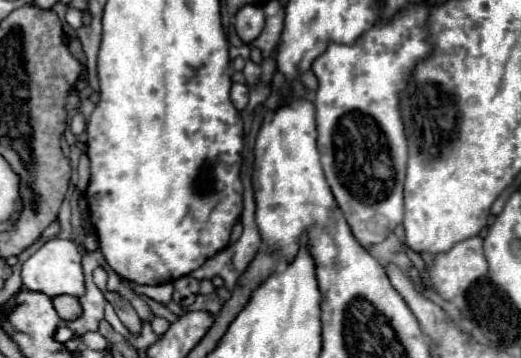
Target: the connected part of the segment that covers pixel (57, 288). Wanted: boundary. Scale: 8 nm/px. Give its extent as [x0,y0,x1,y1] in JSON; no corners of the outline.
[22,238,84,298]

